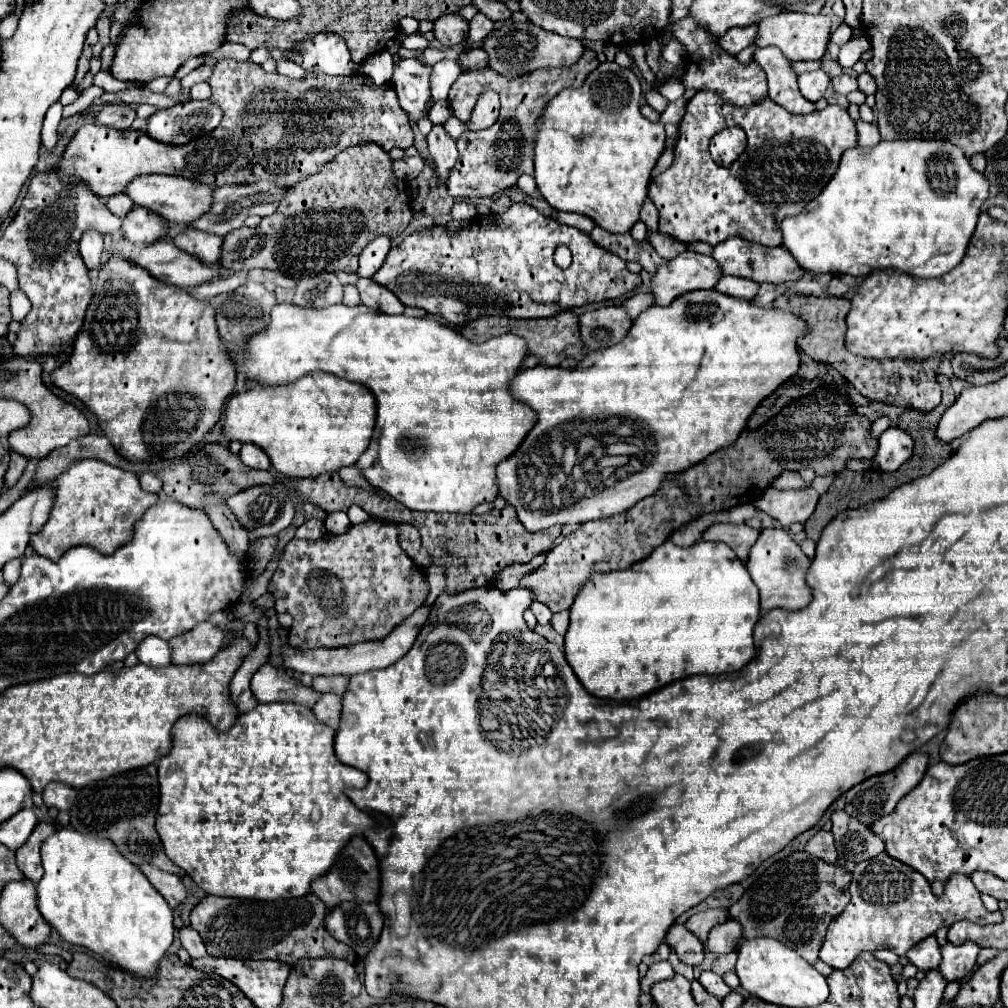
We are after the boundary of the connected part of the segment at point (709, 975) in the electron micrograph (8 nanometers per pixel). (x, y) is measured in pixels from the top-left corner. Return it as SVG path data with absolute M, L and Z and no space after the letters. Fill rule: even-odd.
M703 971L701 977L699 977L699 983L705 987L707 993L715 995L717 999L723 999L723 997L731 991L731 989L725 985L725 981L723 981L719 975L715 975L713 971Z

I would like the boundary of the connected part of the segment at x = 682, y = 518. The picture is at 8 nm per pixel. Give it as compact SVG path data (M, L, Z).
M825 387L787 405L769 423L751 431L751 437L745 429L735 445L709 455L703 463L665 481L661 491L645 497L625 513L579 525L577 531L569 533L547 553L541 567L521 579L521 587L529 589L533 599L545 603L553 613L569 609L581 585L591 575L631 567L665 543L675 529L705 513L753 503L779 473L801 471L805 467L815 469L817 475L839 473L849 459L873 459L875 451L877 441L869 437L869 421L857 417L849 399L841 397L837 389Z

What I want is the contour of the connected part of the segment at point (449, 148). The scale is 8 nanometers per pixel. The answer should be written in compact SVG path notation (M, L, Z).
M433 125L431 133L427 135L427 143L429 143L431 159L435 163L435 175L445 185L447 177L449 177L455 161L457 161L455 141L447 135L443 125Z

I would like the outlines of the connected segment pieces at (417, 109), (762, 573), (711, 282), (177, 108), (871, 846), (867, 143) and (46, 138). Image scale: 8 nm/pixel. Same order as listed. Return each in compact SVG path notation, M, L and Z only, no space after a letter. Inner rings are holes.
M401 57L393 69L393 89L397 93L401 109L407 113L411 123L427 113L431 105L431 65L419 61L417 57Z
M763 529L757 543L749 551L745 563L747 571L753 573L753 581L761 595L761 611L769 609L787 609L797 611L811 601L811 591L805 585L805 575L811 565L811 559L801 551L801 547L791 539L783 529Z
M685 251L657 269L653 275L653 295L657 305L669 305L683 293L715 289L721 277L721 267L713 261L713 257Z
M211 99L205 101L187 101L173 105L169 109L157 111L147 121L147 133L169 145L185 145L221 123L223 111Z
M835 811L831 821L835 847L841 859L859 863L869 861L885 851L883 841L871 831L871 827L849 817L845 811Z
M857 121L857 133L859 133L859 145L861 147L873 147L881 141L879 137L879 129L875 123L865 123L865 121Z
M55 103L47 111L47 117L45 117L45 123L43 123L43 145L47 147L47 151L53 151L55 143L57 143L57 125L61 121L61 111L63 111L61 103Z

